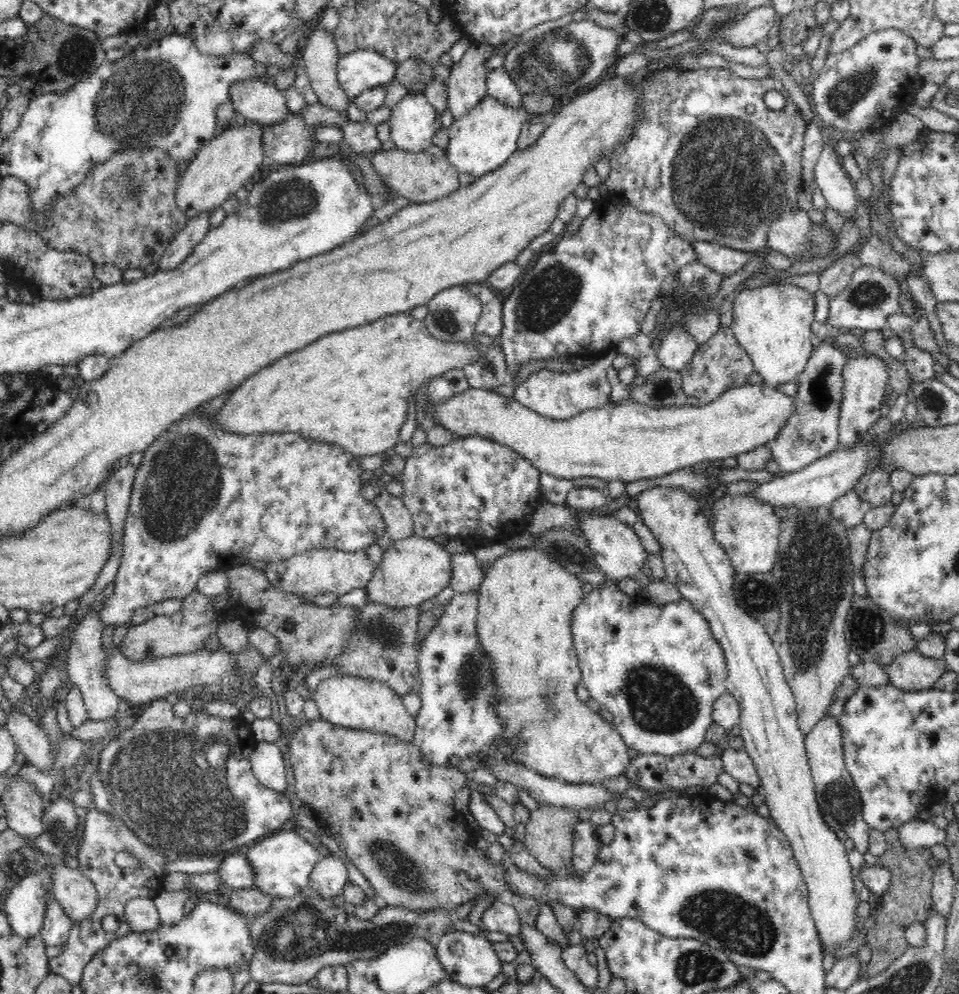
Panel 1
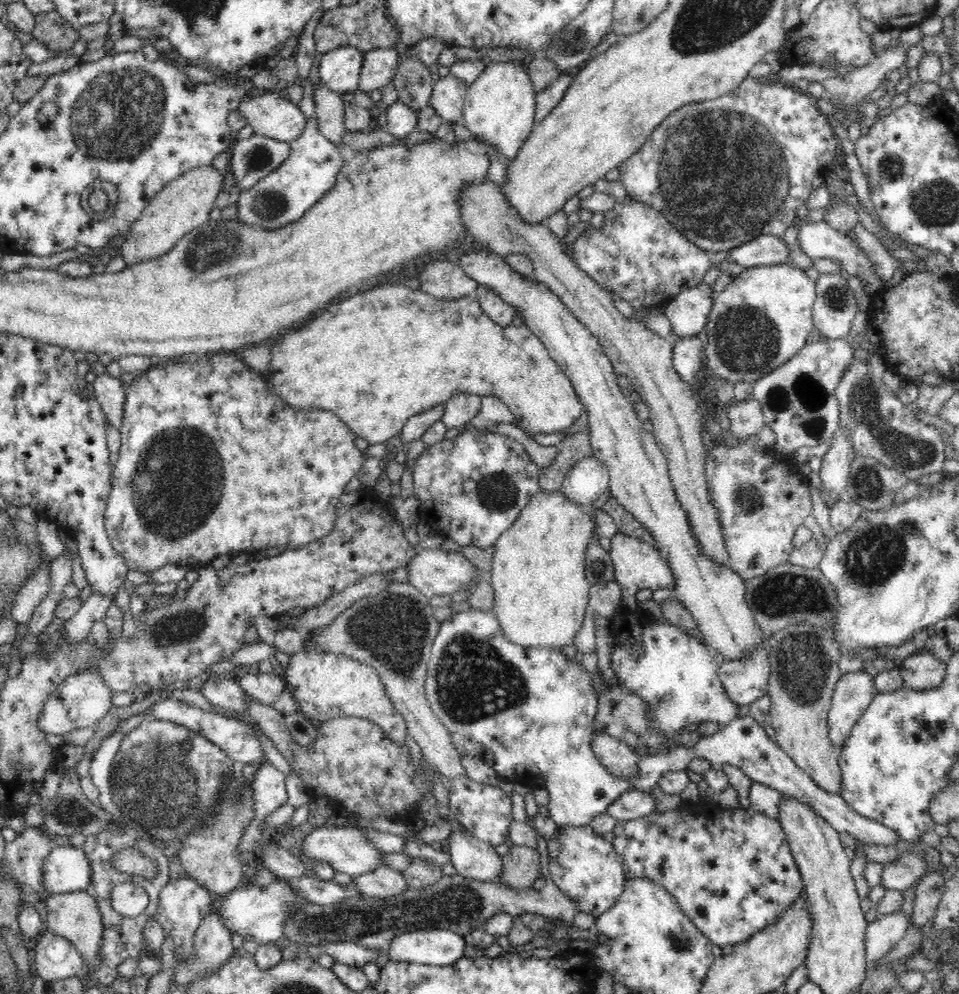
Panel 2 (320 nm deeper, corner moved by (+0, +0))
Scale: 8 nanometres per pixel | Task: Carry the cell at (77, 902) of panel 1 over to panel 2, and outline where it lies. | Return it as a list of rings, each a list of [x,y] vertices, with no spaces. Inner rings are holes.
[[[82,890],[48,897],[45,904],[48,912],[47,928],[54,934],[62,935],[72,941],[76,950],[80,953],[85,970],[94,972],[102,964],[100,944],[102,944],[104,932],[104,925],[96,900],[90,894],[87,894],[87,891]]]

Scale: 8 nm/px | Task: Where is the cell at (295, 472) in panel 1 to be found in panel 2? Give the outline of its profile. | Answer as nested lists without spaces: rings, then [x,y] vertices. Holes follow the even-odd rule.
[[[235,352],[202,355],[196,362],[162,361],[137,374],[127,386],[123,416],[119,430],[121,445],[118,460],[113,466],[111,491],[105,508],[105,529],[116,553],[126,562],[128,569],[154,572],[166,564],[176,564],[193,574],[197,568],[208,566],[221,555],[235,557],[243,552],[252,557],[261,549],[276,546],[281,546],[283,550],[295,549],[323,539],[334,528],[336,507],[345,493],[346,484],[358,474],[366,458],[354,443],[356,435],[336,414],[326,409],[292,409],[268,387],[262,374],[250,369]]]

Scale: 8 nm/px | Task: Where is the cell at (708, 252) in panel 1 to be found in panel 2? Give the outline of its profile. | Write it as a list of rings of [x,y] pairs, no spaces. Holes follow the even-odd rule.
[[[762,235],[727,252],[727,261],[745,269],[791,263],[790,247],[779,236]]]

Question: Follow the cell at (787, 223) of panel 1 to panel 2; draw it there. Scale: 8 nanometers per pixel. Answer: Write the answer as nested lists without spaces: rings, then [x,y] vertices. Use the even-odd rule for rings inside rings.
[[[824,219],[819,222],[802,223],[799,229],[797,244],[812,260],[814,258],[838,260],[841,264],[841,272],[848,275],[853,274],[858,279],[862,278],[862,280],[866,281],[865,292],[870,296],[878,294],[886,287],[886,284],[879,278],[878,273],[874,271],[872,262],[868,259],[868,253],[850,236],[844,235],[844,233],[832,228]]]

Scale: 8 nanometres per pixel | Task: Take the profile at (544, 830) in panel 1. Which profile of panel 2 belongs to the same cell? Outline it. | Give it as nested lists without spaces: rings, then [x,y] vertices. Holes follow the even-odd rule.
[[[513,846],[501,856],[503,869],[496,882],[510,888],[532,887],[540,873],[540,853],[537,847]]]

